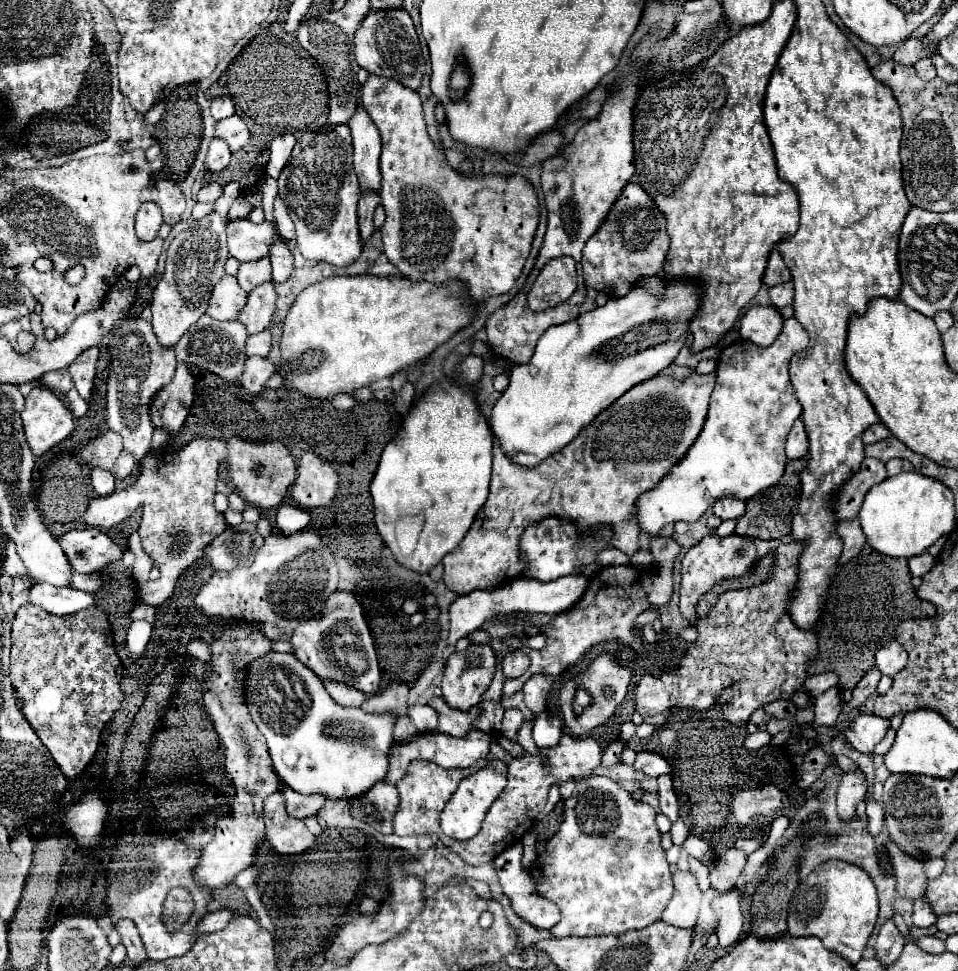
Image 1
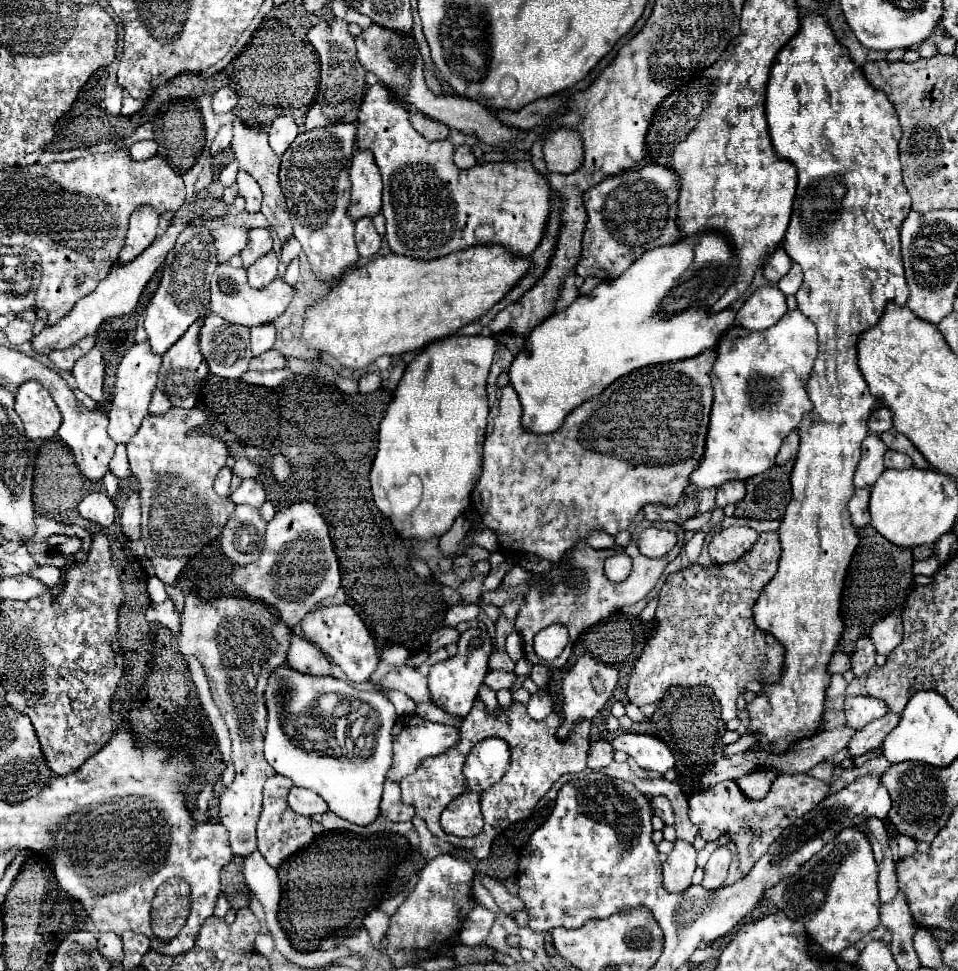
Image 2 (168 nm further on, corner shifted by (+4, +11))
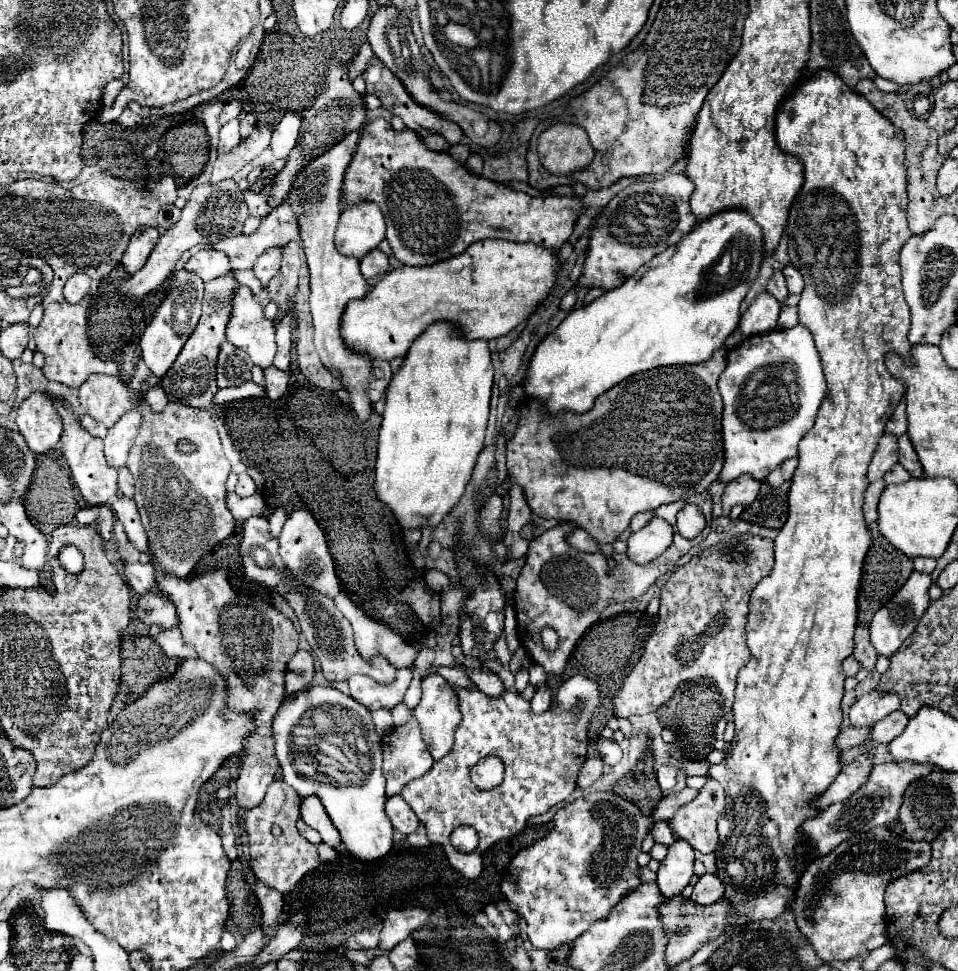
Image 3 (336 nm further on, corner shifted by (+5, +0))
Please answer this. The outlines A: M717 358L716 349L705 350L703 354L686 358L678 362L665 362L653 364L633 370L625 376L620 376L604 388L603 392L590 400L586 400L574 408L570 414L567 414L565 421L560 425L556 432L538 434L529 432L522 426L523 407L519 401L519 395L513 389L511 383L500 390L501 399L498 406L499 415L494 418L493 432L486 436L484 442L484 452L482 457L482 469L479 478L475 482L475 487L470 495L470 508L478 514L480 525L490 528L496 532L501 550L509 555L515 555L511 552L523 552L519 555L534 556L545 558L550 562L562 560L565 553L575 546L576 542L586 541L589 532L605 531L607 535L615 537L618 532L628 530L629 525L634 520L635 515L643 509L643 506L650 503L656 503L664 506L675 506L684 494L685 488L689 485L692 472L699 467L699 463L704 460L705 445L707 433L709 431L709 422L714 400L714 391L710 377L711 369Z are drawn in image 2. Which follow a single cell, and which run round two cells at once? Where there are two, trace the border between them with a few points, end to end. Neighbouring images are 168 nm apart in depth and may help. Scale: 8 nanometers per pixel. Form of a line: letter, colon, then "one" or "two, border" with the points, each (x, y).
A: one

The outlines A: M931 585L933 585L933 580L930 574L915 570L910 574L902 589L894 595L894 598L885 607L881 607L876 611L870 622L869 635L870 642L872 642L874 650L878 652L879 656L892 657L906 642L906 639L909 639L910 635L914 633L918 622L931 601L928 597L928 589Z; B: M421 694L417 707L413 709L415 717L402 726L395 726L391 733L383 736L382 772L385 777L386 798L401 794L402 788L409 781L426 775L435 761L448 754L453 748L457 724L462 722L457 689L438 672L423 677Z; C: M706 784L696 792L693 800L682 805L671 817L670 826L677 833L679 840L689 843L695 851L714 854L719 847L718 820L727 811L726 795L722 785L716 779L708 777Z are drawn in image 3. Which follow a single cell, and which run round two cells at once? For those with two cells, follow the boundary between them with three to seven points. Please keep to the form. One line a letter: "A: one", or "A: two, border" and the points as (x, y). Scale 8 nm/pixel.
A: one
B: two, border (415, 717), (421, 737), (435, 760)
C: one

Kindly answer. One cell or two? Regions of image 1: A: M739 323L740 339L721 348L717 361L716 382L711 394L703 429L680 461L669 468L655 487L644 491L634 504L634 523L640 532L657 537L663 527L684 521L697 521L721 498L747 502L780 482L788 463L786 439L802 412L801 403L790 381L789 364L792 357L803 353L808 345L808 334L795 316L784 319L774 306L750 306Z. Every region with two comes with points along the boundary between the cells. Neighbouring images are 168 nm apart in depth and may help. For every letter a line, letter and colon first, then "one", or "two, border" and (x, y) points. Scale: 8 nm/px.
A: two, border (784, 319), (780, 331), (766, 346), (759, 346), (740, 338)

